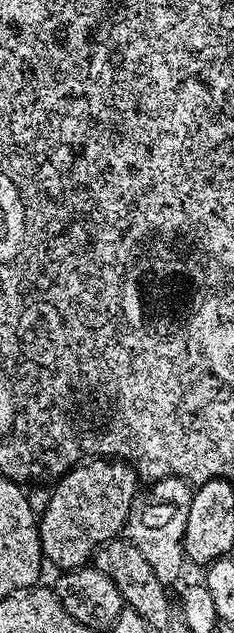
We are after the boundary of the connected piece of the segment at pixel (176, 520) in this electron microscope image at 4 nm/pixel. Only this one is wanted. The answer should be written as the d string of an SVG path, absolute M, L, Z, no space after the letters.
M167 477L141 488L130 507L126 526L127 540L131 541L134 547L138 547L142 555L146 555L146 563L154 567L158 579L165 587L172 587L184 573L184 565L186 566L184 536L193 492L193 486L181 477Z

